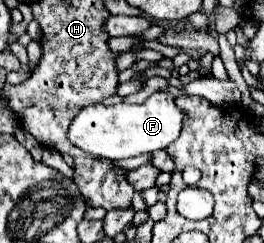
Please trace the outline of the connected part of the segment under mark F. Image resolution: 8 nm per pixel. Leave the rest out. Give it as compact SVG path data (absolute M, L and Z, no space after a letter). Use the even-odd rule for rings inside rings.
M155 92L143 104L121 102L113 106L105 106L105 104L85 106L73 118L67 138L73 146L81 148L91 156L105 160L121 160L167 148L179 136L183 120L185 120L185 112L175 106L173 96L165 92Z

